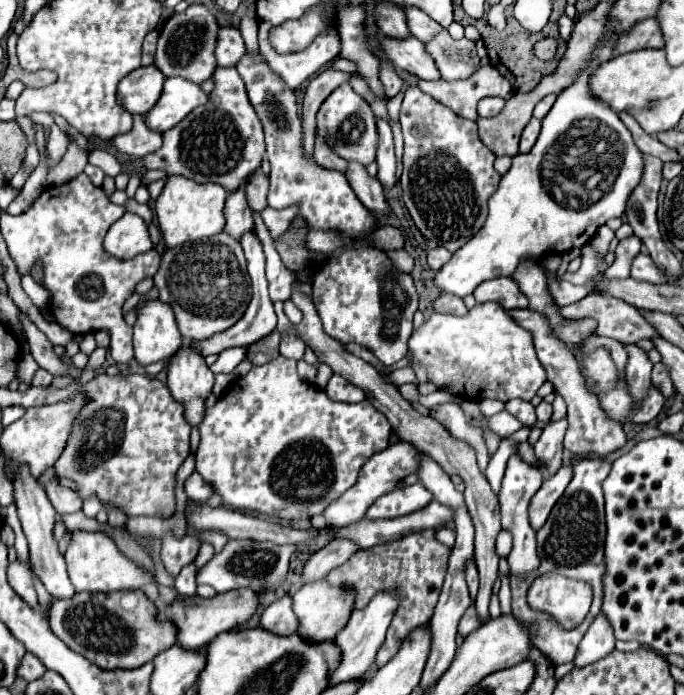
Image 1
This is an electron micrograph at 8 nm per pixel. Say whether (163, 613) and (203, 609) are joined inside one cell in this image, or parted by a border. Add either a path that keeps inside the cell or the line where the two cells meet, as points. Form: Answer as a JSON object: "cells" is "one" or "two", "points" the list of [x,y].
{"cells":"one","points":[[183,624]]}

